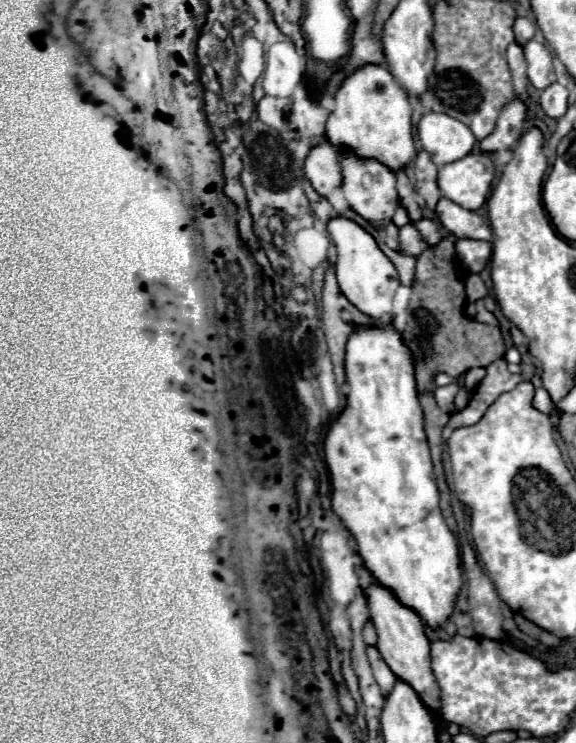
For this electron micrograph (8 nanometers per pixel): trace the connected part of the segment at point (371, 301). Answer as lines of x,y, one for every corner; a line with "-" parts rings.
347,218
329,220
329,236
337,246
337,282
345,298
369,318
381,318
383,314
391,314
393,294
399,288
399,276
391,260
379,250
373,236

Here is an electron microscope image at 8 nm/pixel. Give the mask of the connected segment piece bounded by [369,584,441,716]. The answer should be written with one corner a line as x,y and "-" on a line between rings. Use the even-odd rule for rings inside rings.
371,584
369,588
369,612
371,612
371,622
379,636
377,650
381,652
387,666
393,670
397,678
401,678
401,682
409,682
409,686
413,686
413,690
421,694
421,702
425,702
429,710
437,710
437,716
439,716
441,692
439,692
437,680
433,678
433,670
429,666
429,640
425,636
425,626
421,618
413,610
405,608
381,584

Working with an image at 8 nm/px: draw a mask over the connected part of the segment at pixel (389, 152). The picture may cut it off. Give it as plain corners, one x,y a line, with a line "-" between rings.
367,64
355,70
335,94
335,108
327,120
329,144
349,146
359,158
377,158
383,166
397,172
397,166
407,166
415,156
411,106
405,90
395,82
391,72
381,66

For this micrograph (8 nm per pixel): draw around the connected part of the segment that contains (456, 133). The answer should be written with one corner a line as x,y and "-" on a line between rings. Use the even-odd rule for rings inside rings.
437,112
421,116
417,136
437,166
461,160
475,144
473,132
463,122

